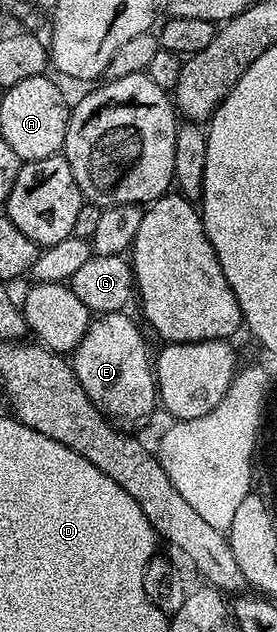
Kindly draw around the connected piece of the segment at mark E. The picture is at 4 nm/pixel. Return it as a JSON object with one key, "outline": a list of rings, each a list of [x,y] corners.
{"outline":[[[124,311],[97,314],[88,324],[82,341],[71,352],[70,362],[86,397],[102,412],[105,419],[121,429],[136,429],[158,407],[154,359],[148,356],[144,335]]]}

